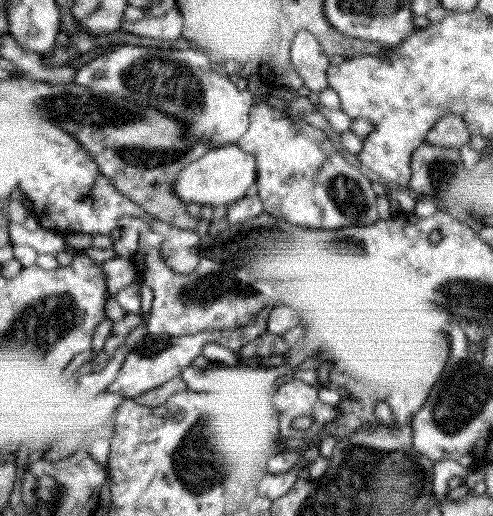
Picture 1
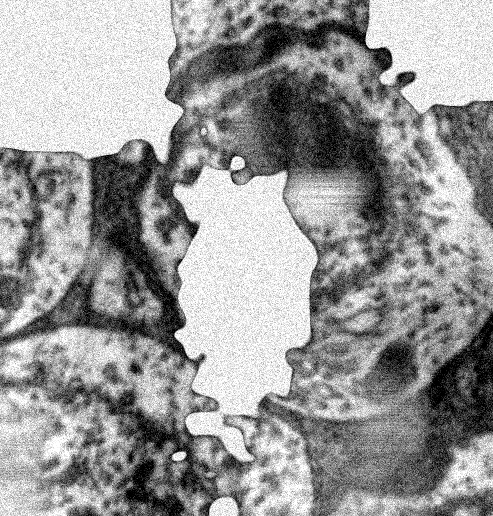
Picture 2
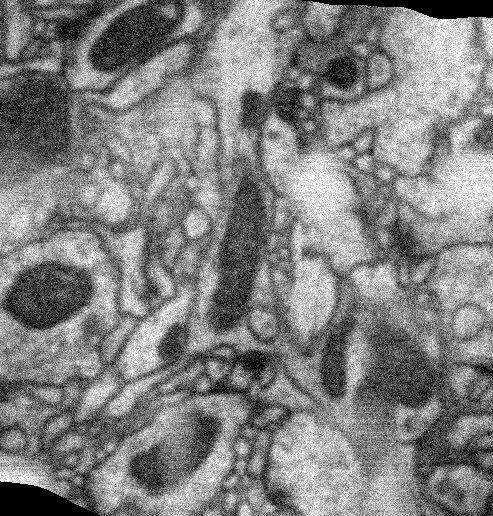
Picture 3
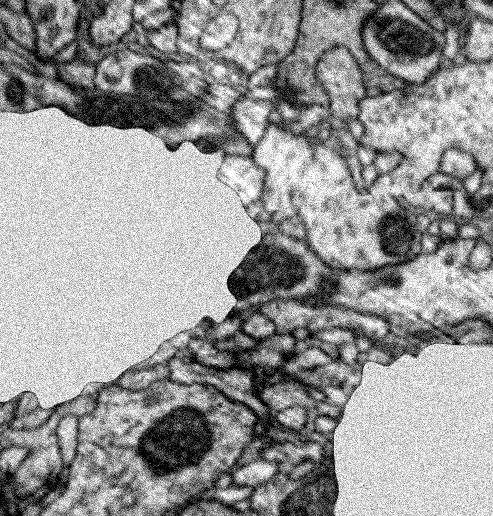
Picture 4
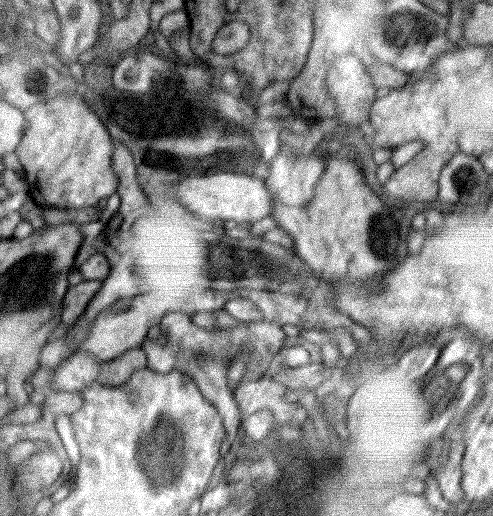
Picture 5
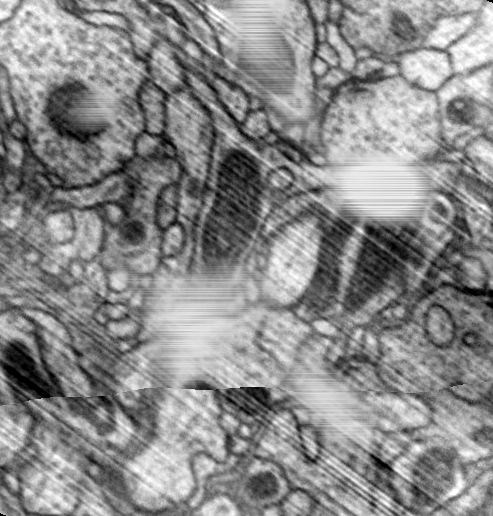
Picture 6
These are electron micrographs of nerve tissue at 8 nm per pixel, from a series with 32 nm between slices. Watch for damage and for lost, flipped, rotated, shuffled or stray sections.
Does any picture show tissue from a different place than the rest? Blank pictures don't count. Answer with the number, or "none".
2

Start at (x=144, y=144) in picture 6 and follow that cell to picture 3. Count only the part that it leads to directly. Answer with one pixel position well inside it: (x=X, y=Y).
(x=128, y=248)

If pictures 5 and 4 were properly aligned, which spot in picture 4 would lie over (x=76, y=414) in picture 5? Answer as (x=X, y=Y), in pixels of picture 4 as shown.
(x=85, y=416)

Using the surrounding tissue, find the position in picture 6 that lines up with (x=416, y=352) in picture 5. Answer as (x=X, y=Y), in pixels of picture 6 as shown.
(x=87, y=390)

